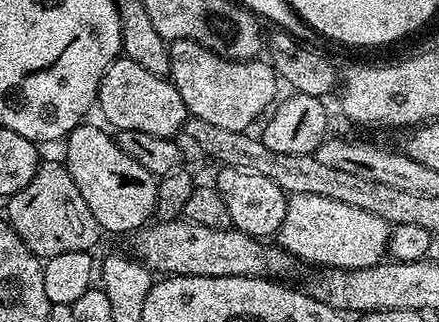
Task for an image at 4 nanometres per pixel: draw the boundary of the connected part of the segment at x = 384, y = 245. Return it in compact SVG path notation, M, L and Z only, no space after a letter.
M290 194L285 207L285 223L277 234L280 249L302 261L320 261L324 269L364 269L384 260L391 243L392 226L369 211L325 199L325 195Z

